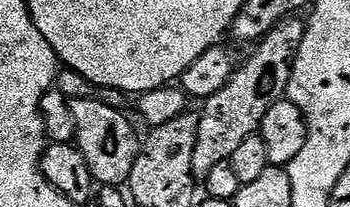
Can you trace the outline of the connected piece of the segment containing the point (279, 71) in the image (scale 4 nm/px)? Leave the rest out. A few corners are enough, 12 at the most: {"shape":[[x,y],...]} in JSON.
{"shape":[[281,20],[199,113],[207,181],[285,99],[305,21]]}

